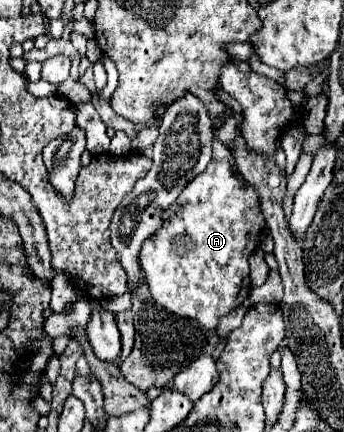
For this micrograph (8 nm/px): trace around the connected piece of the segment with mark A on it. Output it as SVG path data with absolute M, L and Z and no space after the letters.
M210 161L206 171L192 179L182 191L182 197L164 211L164 225L154 239L144 241L142 245L140 261L154 301L174 315L190 317L206 329L216 329L220 317L228 315L250 295L248 257L260 245L264 231L266 221L260 213L260 201L254 187L244 189L240 179L232 175L228 161Z

